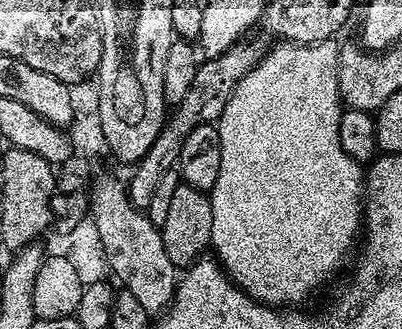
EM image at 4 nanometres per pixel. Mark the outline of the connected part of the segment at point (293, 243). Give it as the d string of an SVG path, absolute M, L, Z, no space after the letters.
M326 39L323 43L282 41L274 45L278 47L271 46L262 60L236 85L234 95L228 105L224 105L224 113L216 124L220 133L220 177L216 177L216 185L208 193L212 205L210 247L218 250L216 258L221 263L222 270L234 280L234 284L259 303L302 305L329 275L334 275L341 269L346 254L355 250L364 227L364 167L363 164L352 161L352 157L348 157L348 153L340 149L340 117L344 107L340 97L338 66L342 52L339 44L336 44L334 39Z

